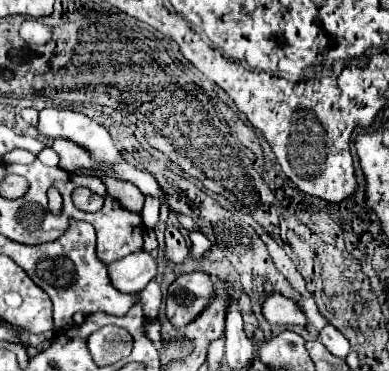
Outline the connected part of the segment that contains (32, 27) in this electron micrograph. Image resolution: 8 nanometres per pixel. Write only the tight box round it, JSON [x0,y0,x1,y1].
[19,18,51,44]

